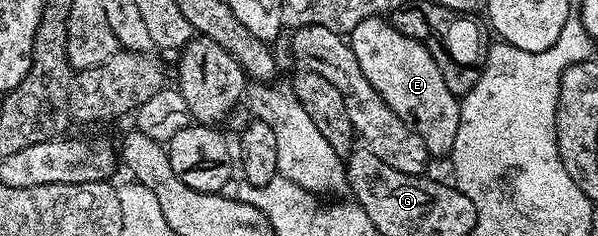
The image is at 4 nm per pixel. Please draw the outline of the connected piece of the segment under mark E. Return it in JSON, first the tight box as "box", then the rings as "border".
{"box":[349,16,461,157],"border":[[[369,16],[349,33],[352,53],[371,86],[375,87],[387,106],[413,132],[423,138],[426,153],[448,157],[459,130],[461,104],[443,81],[438,64],[425,44],[395,30],[384,17]]]}

